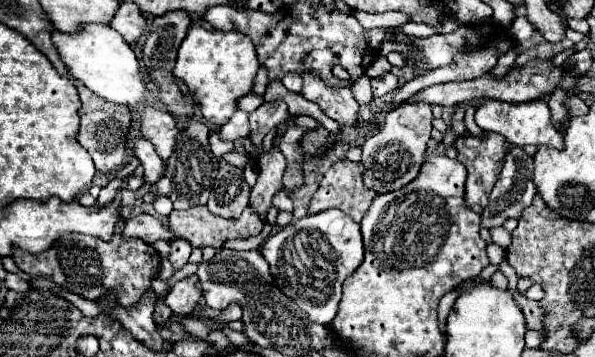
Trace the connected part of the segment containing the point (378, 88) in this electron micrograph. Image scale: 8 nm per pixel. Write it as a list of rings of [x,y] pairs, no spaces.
[[[382,74],[378,78],[372,78],[372,94],[374,98],[380,98],[392,90],[396,90],[400,84],[398,84],[398,78],[394,74]]]

